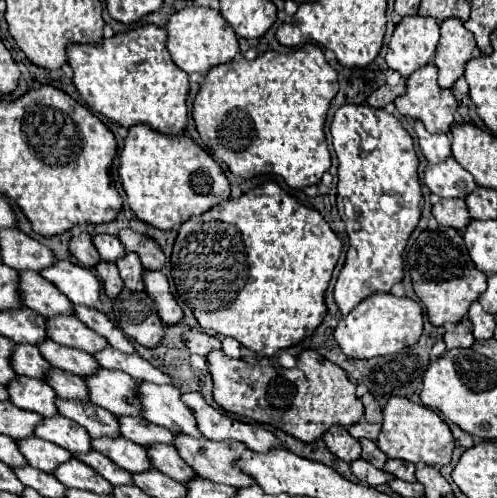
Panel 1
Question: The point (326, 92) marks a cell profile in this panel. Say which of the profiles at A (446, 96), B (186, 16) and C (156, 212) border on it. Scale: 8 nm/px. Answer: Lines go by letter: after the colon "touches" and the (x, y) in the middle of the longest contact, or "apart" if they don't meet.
A: apart
B: touches (221, 63)
C: touches (211, 155)

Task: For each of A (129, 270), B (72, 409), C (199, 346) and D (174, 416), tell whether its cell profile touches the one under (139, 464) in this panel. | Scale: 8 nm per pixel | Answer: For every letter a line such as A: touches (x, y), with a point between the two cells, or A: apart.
A: apart
B: touches (106, 436)
C: apart
D: apart

